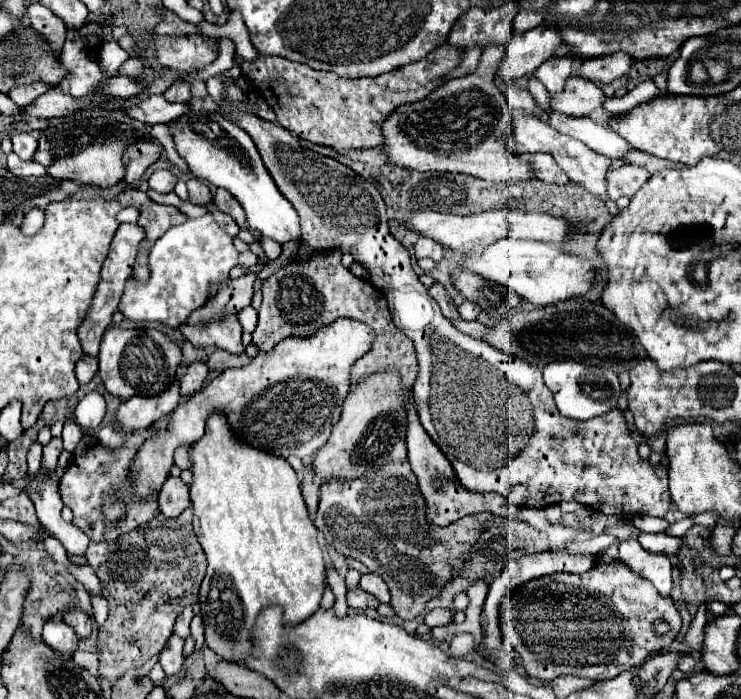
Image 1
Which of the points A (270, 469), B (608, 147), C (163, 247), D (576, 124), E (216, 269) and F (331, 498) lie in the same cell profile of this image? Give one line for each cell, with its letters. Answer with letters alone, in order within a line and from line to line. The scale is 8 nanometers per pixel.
A
B D
C E
F

